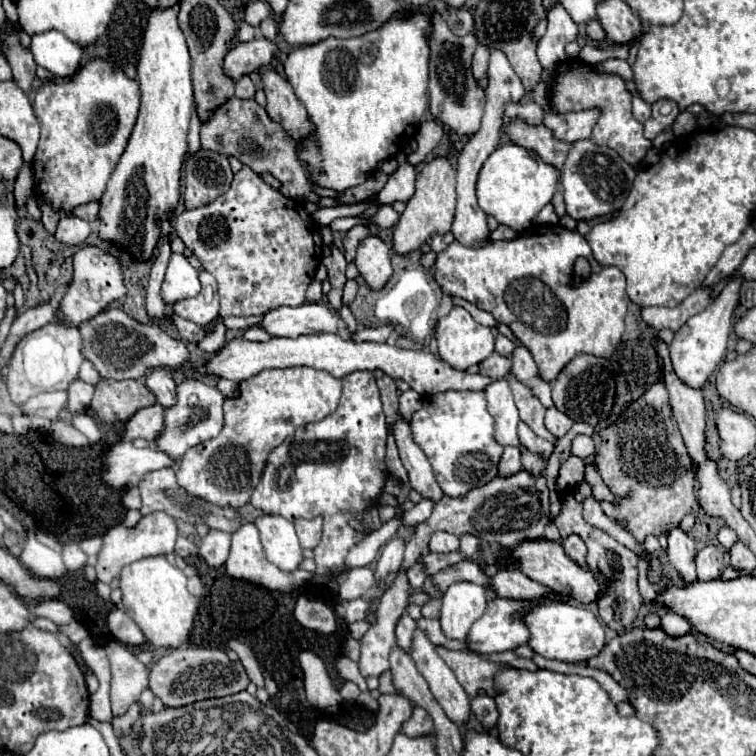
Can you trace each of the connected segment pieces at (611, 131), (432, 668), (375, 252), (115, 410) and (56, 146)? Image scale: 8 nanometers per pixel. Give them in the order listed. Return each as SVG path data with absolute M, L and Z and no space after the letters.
M569 63L569 65L557 67L557 69L559 69L559 75L557 75L553 91L551 91L551 101L555 101L553 107L559 113L599 107L601 117L593 129L591 141L595 141L595 145L607 145L607 147L615 149L629 165L639 167L643 157L647 155L647 151L653 147L653 143L651 143L651 139L647 139L643 135L643 125L631 113L631 93L625 89L625 81L617 75L597 73L585 65Z
M417 629L413 635L413 651L411 659L415 661L419 673L429 683L429 689L445 715L455 721L459 727L469 721L469 695L459 685L455 673L445 665L445 661L437 655L435 645L427 639L427 635Z
M367 237L357 247L359 255L359 275L371 289L383 289L391 279L391 259L389 247L379 237Z
M101 379L91 401L93 413L105 423L129 421L139 409L157 405L155 395L139 379Z
M99 57L89 59L71 79L45 81L37 89L33 109L41 125L41 139L33 161L33 179L39 205L43 203L43 199L47 199L57 211L71 211L77 205L101 199L101 195L105 193L105 185L115 165L119 163L119 157L123 155L129 135L135 127L139 103L139 81L127 77L123 69Z

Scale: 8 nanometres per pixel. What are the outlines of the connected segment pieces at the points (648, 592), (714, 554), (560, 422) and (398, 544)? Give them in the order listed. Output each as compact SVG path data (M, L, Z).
M639 559L639 591L645 603L653 603L657 599L655 587L647 581L647 563L643 559Z
M705 545L701 551L697 551L695 565L699 581L713 581L723 571L723 553L715 545Z
M549 407L547 413L545 413L545 427L555 435L555 437L563 437L569 429L571 429L573 421L563 415L561 411L557 411L555 407Z
M401 537L391 539L385 547L383 553L379 557L377 569L375 569L375 577L377 581L381 581L385 575L389 575L391 571L397 571L403 563L403 553L405 553L405 541Z

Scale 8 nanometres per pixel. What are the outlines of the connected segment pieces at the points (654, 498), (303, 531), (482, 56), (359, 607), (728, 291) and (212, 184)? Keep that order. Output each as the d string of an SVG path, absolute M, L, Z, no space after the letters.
M663 381L651 385L651 389L633 401L619 421L603 429L599 437L601 443L595 455L599 475L613 493L633 495L619 507L601 503L609 519L619 519L627 531L643 543L647 535L667 533L671 525L679 525L681 519L693 511L697 505L693 463L671 413L669 395Z
M323 517L295 519L293 525L303 549L315 549L315 545L319 545L321 533L323 533Z
M479 45L473 55L473 75L477 79L487 77L487 61L489 61L489 49L485 45Z
M355 599L355 601L339 601L335 611L347 623L353 623L353 621L363 621L367 617L367 613L371 613L371 607L363 599Z
M735 279L725 285L725 289L717 295L717 299L701 313L693 315L677 333L673 343L669 345L671 351L671 363L675 375L693 389L703 389L711 373L717 369L717 365L725 359L725 347L733 325L733 307L739 301L739 287L741 279Z
M199 149L185 161L183 201L187 209L203 207L223 195L231 185L233 173L227 157Z

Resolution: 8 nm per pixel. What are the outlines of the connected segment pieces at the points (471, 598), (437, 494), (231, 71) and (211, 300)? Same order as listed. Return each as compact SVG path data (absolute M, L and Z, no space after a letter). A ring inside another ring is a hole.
M453 583L443 595L441 627L451 639L465 639L471 625L483 615L487 607L485 589L475 583Z
M399 417L395 423L389 425L389 431L395 437L397 449L399 449L399 457L403 461L403 467L409 473L409 483L415 491L419 491L423 497L429 497L433 501L439 501L443 497L443 491L439 489L431 465L425 457L425 453L413 443L411 439L411 427L407 421L403 421L403 417Z
M255 37L249 43L239 43L225 57L225 73L233 79L249 75L259 67L269 65L277 57L277 43L265 37Z
M203 271L203 289L193 299L183 299L173 305L173 313L179 317L185 317L193 323L207 325L217 319L219 315L219 295L217 295L217 283L215 277L207 271Z

